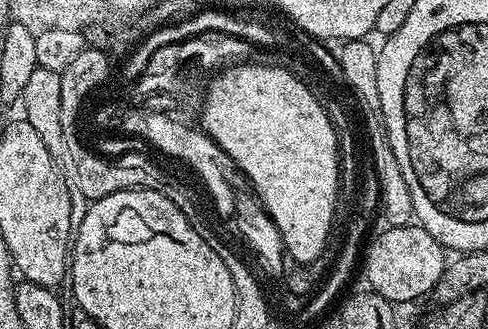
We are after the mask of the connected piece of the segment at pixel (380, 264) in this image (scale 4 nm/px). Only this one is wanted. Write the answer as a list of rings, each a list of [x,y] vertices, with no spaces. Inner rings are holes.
[[[412,222],[393,228],[384,227],[384,232],[365,248],[361,268],[367,271],[370,291],[385,297],[392,305],[400,306],[406,300],[415,300],[418,296],[426,297],[435,288],[441,270],[447,265],[449,256],[443,247],[418,223]]]

